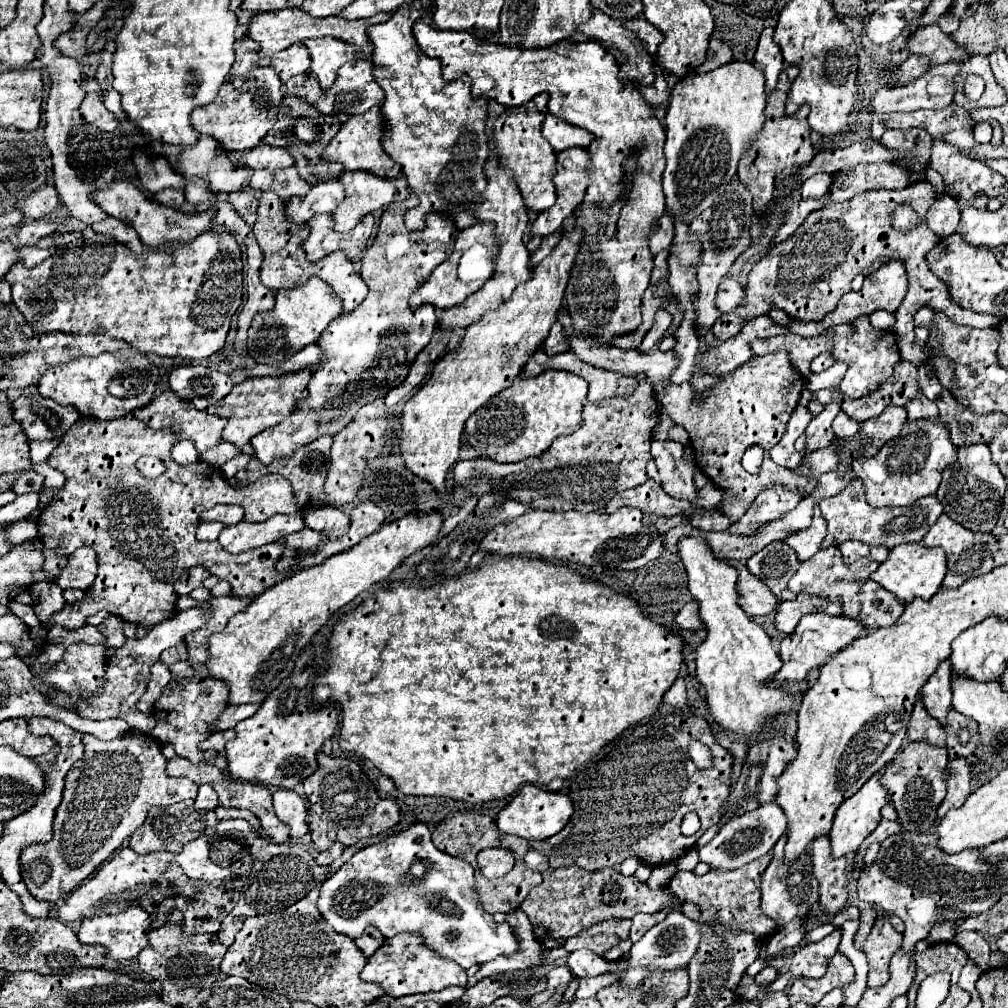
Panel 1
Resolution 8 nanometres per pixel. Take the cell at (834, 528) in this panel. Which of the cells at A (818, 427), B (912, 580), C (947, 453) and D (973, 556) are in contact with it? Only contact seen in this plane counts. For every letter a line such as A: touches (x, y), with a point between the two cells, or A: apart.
A: apart
B: touches (906, 542)
C: touches (887, 505)
D: touches (931, 526)

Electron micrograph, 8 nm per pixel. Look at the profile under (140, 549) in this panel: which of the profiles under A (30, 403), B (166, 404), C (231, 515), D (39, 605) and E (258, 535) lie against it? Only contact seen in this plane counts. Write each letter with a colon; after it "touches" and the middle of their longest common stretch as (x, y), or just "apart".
A: touches (69, 428)
B: touches (154, 427)
C: touches (223, 504)
D: touches (58, 610)
E: touches (271, 516)

